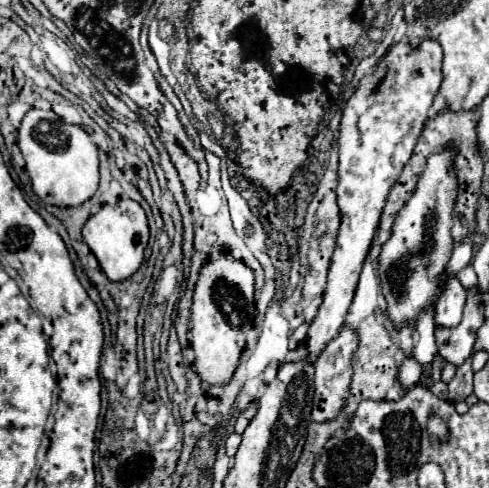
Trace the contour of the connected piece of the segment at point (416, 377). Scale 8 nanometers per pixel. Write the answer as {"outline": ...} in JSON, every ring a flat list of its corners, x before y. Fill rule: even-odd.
{"outline":[[406,355,404,363,398,367,398,383,408,389,414,387,422,379,422,363,416,361,414,355]]}

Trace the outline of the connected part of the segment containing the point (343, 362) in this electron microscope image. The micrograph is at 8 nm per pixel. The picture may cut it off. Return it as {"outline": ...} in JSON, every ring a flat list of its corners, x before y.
{"outline":[[350,325,344,327,340,337,328,343,328,347,322,351,322,355,316,361,316,377,314,377,314,407,312,407,312,419,314,421,326,421,334,419,344,405,344,395,348,395,348,383,352,379,352,363,350,357,356,349,356,333]]}

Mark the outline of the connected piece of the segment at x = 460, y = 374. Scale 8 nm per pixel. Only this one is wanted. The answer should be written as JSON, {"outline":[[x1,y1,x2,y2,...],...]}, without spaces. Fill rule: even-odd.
{"outline":[[472,355,458,367,454,379,448,383,450,401,452,401,452,403,464,401,464,399,472,393,472,383,470,383,470,361,472,361]]}

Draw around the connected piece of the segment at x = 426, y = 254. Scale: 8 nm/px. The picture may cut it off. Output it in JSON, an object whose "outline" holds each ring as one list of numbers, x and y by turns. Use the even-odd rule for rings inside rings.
{"outline":[[450,147,440,155,432,155,418,181,418,187,406,207,398,213,392,237,380,253,380,281,388,301,388,315,396,327,404,327,416,319,428,303,436,303,436,319,442,327,456,327,460,323,464,307,464,287,452,275,444,287,440,287,440,273,444,271,448,257,454,249,452,243,452,207,456,199,456,173,450,169,452,151]]}

